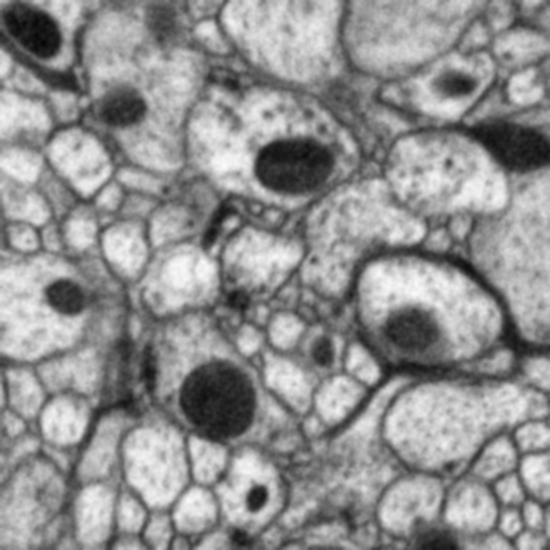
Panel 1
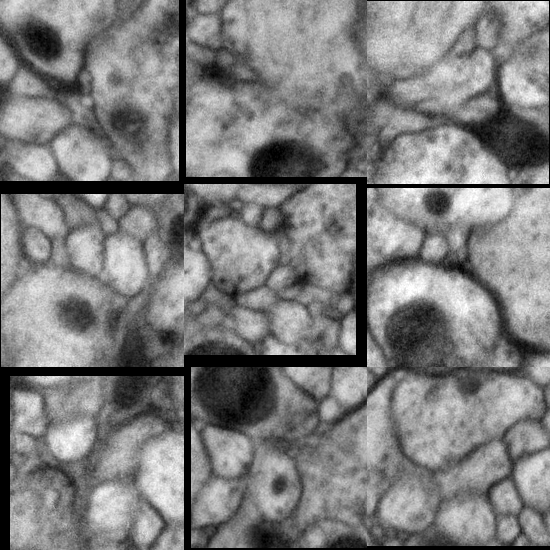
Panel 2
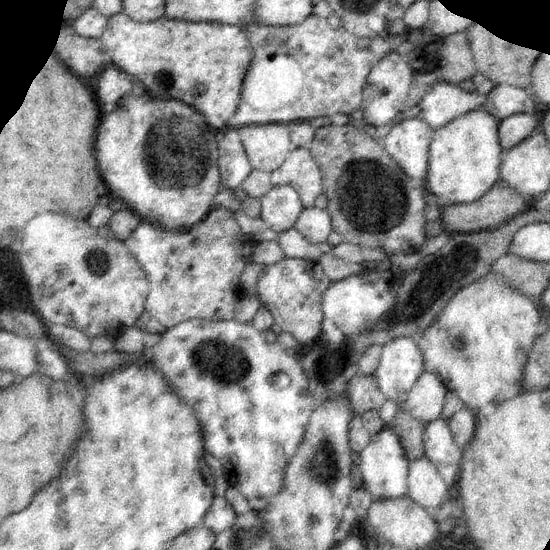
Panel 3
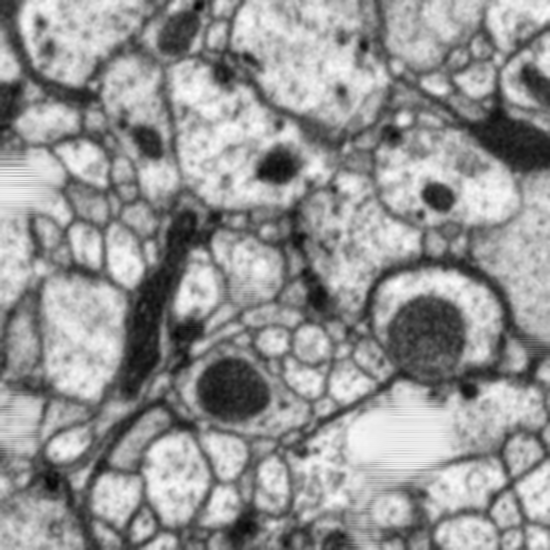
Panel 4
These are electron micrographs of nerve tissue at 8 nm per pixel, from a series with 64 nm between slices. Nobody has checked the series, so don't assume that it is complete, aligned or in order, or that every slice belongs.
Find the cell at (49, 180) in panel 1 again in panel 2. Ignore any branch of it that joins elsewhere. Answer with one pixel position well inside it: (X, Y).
(80, 214)

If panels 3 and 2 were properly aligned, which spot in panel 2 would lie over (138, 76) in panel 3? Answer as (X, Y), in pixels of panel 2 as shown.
(492, 376)

